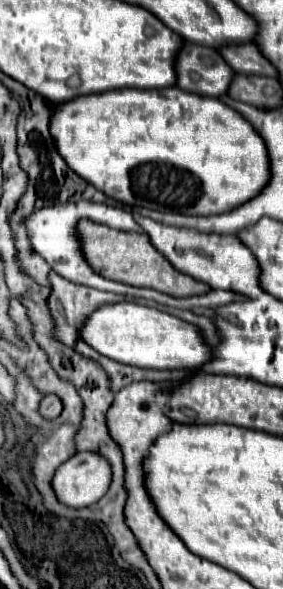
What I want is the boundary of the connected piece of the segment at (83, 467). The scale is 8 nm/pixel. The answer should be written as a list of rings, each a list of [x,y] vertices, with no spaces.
[[[73,454],[53,476],[53,490],[61,504],[87,508],[109,490],[111,466],[99,454]]]

